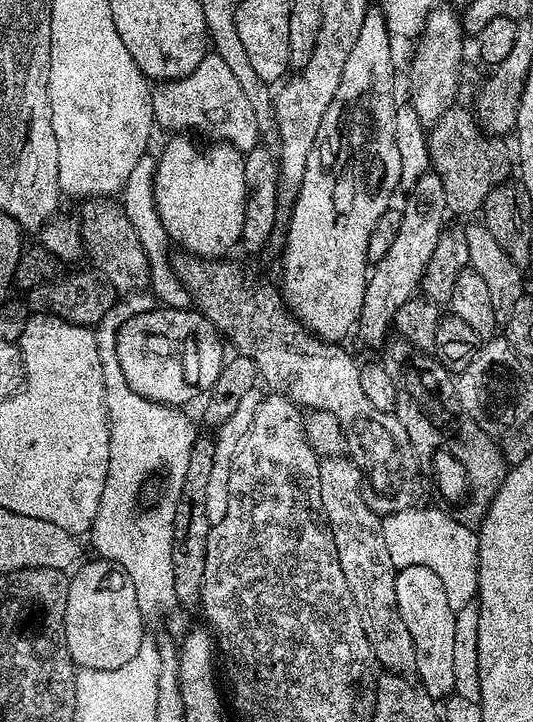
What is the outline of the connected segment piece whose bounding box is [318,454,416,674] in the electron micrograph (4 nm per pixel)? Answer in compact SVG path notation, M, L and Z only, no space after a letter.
M347 455L325 456L318 466L318 490L322 490L322 510L332 531L334 546L338 550L338 566L342 566L342 575L346 577L346 586L350 586L350 594L354 598L354 606L358 606L358 618L362 618L362 630L366 630L366 638L372 647L375 663L380 664L392 674L408 674L415 669L416 651L410 638L410 630L406 630L406 622L402 622L402 614L398 610L398 594L396 593L397 568L390 562L390 550L386 547L386 538L382 535L384 525L381 513L370 510L368 496L364 486L364 476L355 461Z

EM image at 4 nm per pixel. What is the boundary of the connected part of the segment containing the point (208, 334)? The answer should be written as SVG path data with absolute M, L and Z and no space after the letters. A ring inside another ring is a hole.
M155 306L149 312L140 313L122 325L118 334L118 362L122 365L122 374L126 374L126 382L138 394L142 394L159 404L188 406L204 391L215 389L216 379L226 359L225 341L214 325L201 312L184 308L161 308Z

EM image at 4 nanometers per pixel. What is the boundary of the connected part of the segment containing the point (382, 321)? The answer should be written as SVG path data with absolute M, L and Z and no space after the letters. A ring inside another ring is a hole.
M428 170L417 178L407 193L408 201L402 204L400 229L394 234L394 242L390 242L390 250L371 269L368 285L364 291L364 301L358 321L360 340L370 347L379 349L389 339L390 329L399 308L413 299L419 289L420 280L424 277L426 262L430 262L430 254L434 254L434 246L438 246L441 228L445 227L446 209L442 182L436 173Z

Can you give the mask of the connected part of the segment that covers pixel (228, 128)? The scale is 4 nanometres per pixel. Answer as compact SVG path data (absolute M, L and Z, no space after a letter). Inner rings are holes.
M206 54L190 74L180 80L166 80L152 88L152 118L157 125L169 128L172 134L188 134L191 128L205 128L223 143L233 144L240 152L249 152L261 139L254 109L245 91L234 78L230 66L215 54Z

